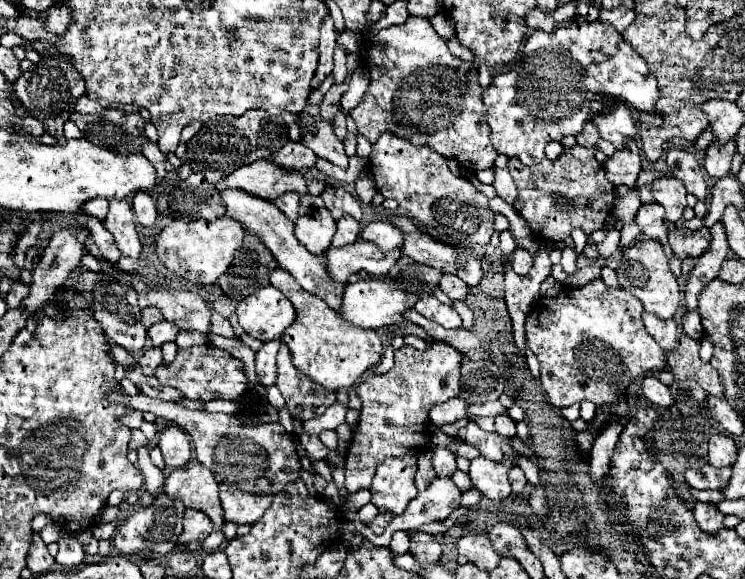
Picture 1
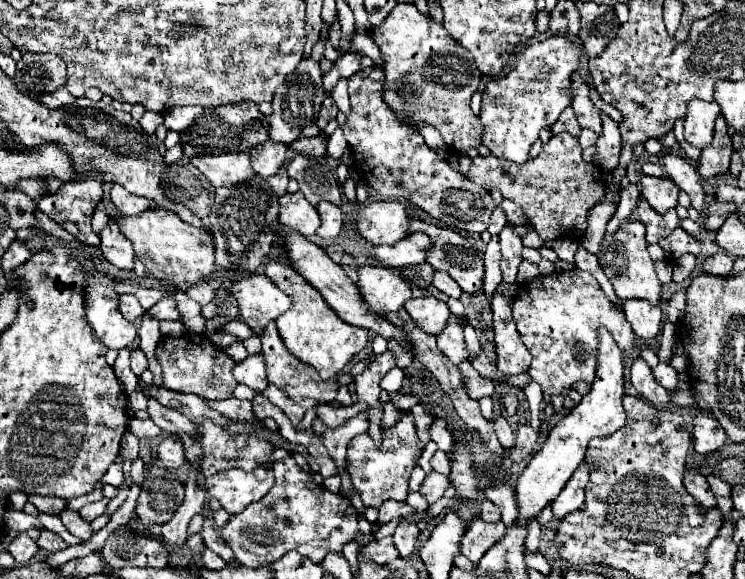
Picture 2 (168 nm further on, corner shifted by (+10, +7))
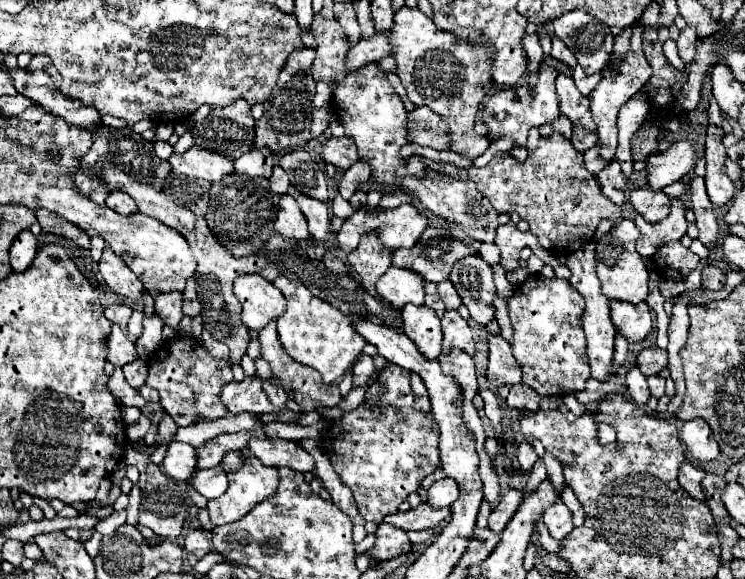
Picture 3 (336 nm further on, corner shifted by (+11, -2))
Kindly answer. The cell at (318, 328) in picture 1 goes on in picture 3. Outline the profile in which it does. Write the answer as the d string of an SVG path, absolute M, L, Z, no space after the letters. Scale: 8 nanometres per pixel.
M280 275L272 281L272 285L280 289L288 301L286 313L278 319L278 337L284 351L294 361L320 371L324 383L340 381L346 375L346 371L358 361L366 345L366 341L354 331L350 317L338 311L336 307L332 307L330 303L314 297L308 291L308 287L300 281L292 281Z

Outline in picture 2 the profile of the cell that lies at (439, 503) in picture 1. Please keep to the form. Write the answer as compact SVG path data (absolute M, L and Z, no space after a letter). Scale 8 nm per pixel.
M431 472L431 474L425 478L423 486L421 486L421 494L427 498L429 504L433 504L433 502L437 502L439 498L443 498L447 486L449 486L449 478L447 478L447 476L437 474L437 472Z

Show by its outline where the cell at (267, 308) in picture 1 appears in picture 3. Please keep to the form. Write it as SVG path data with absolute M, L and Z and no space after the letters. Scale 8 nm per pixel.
M256 273L242 275L234 281L234 295L242 303L242 321L252 331L260 331L286 311L284 295Z

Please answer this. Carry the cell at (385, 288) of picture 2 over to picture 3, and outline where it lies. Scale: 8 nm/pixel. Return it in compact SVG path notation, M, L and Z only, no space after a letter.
M390 267L376 283L380 299L384 299L394 309L402 309L406 303L424 303L424 279L408 269Z

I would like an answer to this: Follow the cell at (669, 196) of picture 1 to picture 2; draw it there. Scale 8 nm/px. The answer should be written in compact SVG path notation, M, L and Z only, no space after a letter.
M641 178L641 196L651 204L651 208L659 214L665 214L669 208L677 206L677 184L669 178Z

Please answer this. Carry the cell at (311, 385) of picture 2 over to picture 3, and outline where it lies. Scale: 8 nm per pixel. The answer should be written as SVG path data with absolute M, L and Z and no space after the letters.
M268 323L260 333L258 333L258 341L262 343L262 359L268 361L268 365L272 367L272 377L270 381L272 383L280 383L284 387L284 391L288 393L288 397L292 401L296 401L300 405L300 411L302 413L310 413L310 411L316 411L316 409L326 409L326 407L336 407L340 403L340 391L338 391L338 385L326 385L322 383L320 379L320 373L312 367L306 367L306 365L300 365L296 363L292 357L286 355L286 351L282 349L280 341L278 341L278 335L276 335L276 323Z

